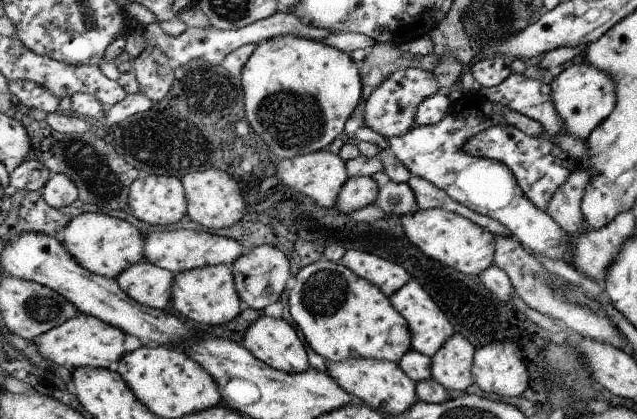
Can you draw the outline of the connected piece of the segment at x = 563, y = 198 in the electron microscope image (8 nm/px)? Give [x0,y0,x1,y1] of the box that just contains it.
[546,169,589,236]

